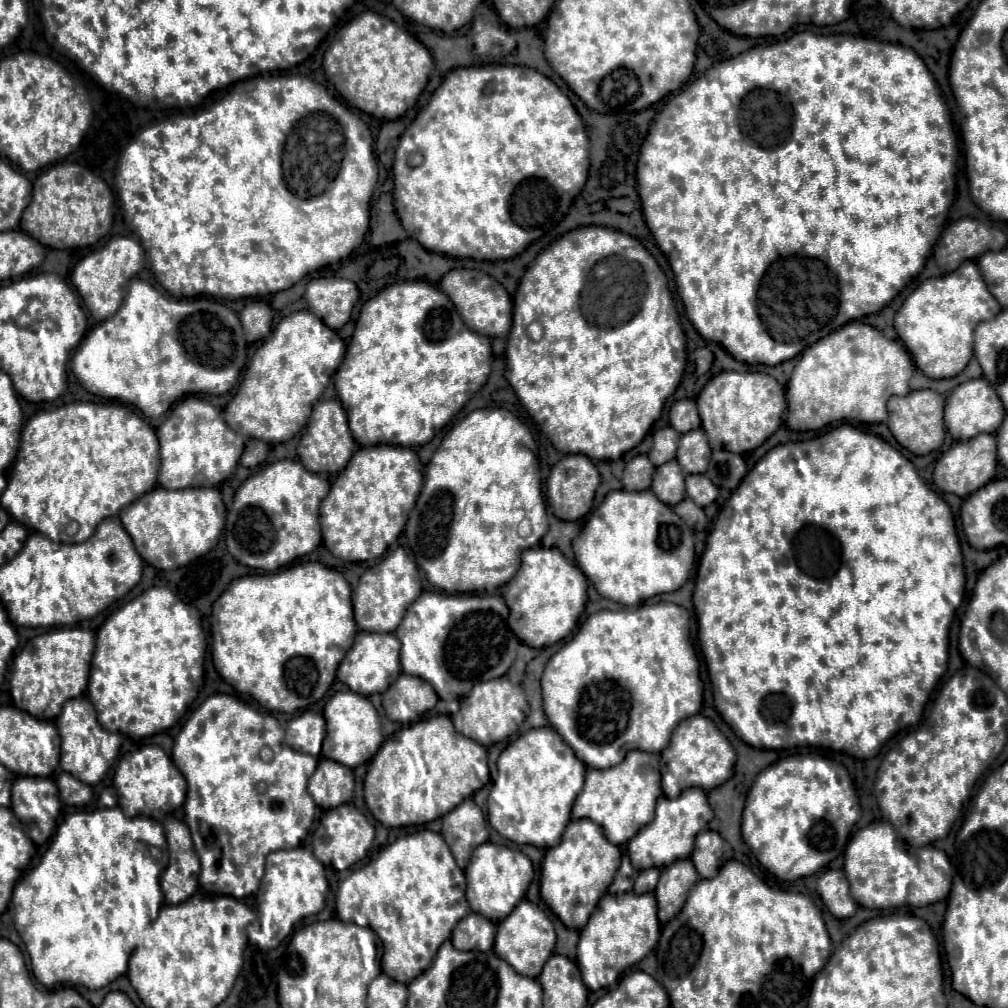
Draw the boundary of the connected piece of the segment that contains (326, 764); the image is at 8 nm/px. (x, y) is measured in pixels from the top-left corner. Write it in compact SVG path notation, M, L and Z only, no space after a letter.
M322 758L316 772L308 780L308 792L322 810L336 808L352 798L354 774L348 766Z

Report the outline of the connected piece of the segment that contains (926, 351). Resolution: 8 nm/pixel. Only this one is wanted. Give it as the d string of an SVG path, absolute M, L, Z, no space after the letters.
M968 260L956 272L942 278L928 278L902 304L894 318L898 338L914 358L914 364L930 378L954 378L972 358L974 328L982 320L990 320L1000 312L1000 304L992 298L980 278L978 266Z

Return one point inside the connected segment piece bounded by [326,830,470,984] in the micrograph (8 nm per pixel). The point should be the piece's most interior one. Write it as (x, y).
(412, 895)

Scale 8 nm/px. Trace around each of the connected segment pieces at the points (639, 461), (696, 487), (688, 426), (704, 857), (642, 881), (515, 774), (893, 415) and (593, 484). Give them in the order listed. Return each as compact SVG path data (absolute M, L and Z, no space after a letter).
M644 454L632 458L624 468L624 476L622 476L624 490L648 490L654 470L656 468Z
M704 474L686 476L686 496L694 500L700 508L706 508L716 500L718 488Z
M688 398L674 402L670 408L670 426L680 434L700 428L700 416L696 410L696 402Z
M704 830L696 836L696 846L692 852L692 862L700 874L700 878L714 878L720 868L720 858L724 854L724 840L718 832Z
M652 868L652 870L642 870L636 884L634 884L634 892L636 894L644 894L644 892L654 892L656 882L660 878L660 870Z
M552 726L532 728L502 750L498 776L488 796L488 822L504 838L536 848L552 848L560 842L570 822L572 802L584 786L586 764L556 734Z
M912 390L906 396L892 396L888 400L888 428L894 434L894 438L912 454L924 456L932 450L938 450L944 442L946 430L944 430L944 396L934 390Z
M568 454L564 456L550 472L548 482L546 482L546 494L548 494L548 502L552 504L554 514L560 520L572 522L578 520L582 516L586 516L592 510L594 504L594 494L596 488L600 484L600 474L596 470L596 466L592 464L592 460L584 454Z

